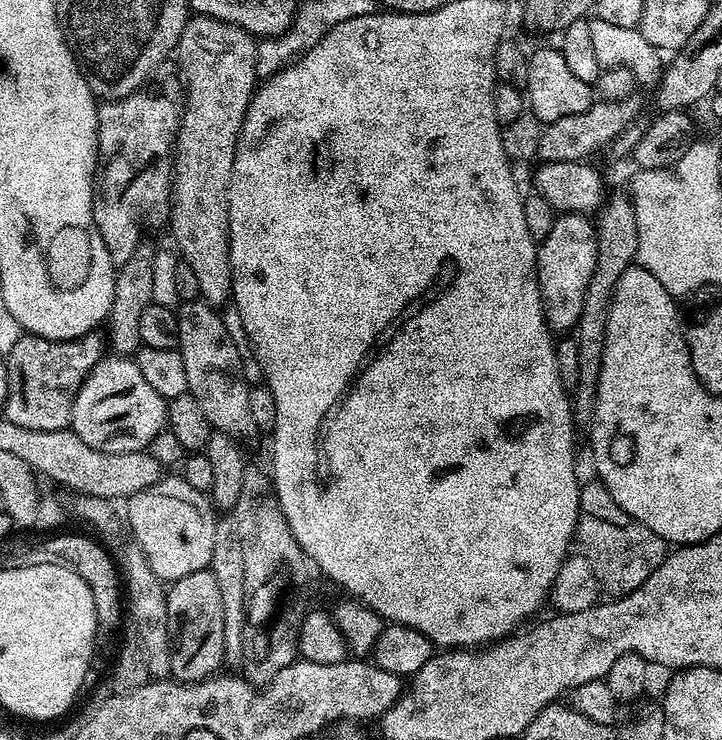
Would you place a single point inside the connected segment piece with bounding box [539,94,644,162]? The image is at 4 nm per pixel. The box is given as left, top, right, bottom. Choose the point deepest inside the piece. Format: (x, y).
(578, 136)

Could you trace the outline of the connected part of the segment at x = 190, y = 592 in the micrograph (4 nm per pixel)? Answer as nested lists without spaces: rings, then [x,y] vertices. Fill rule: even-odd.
[[[210,570],[186,574],[186,578],[171,581],[168,594],[168,638],[172,649],[171,675],[181,684],[197,684],[199,680],[217,675],[224,659],[224,635],[226,618],[222,614],[222,590],[218,590],[218,578]]]

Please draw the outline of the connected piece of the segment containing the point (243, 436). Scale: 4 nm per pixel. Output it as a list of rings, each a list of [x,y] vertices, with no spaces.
[[[192,300],[192,301],[183,301],[178,307],[176,311],[176,317],[179,320],[178,324],[178,330],[179,330],[179,349],[180,353],[183,356],[183,362],[185,363],[185,371],[186,371],[186,380],[187,380],[187,386],[188,386],[188,392],[192,393],[198,402],[202,404],[202,409],[204,409],[204,413],[206,415],[206,418],[209,420],[210,426],[217,432],[226,433],[228,436],[233,436],[236,439],[247,442],[248,439],[254,437],[255,435],[259,435],[259,428],[257,426],[257,423],[254,422],[254,416],[250,412],[250,402],[249,402],[249,394],[251,392],[251,387],[249,383],[247,382],[245,376],[244,376],[244,356],[241,355],[240,352],[242,352],[241,347],[232,340],[227,327],[225,326],[225,322],[223,320],[223,317],[221,316],[221,313],[210,304],[205,303],[203,300]]]

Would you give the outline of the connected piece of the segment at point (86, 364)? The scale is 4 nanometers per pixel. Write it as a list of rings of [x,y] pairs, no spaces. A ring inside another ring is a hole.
[[[99,331],[77,340],[47,340],[31,334],[21,335],[14,350],[6,353],[8,362],[8,401],[3,419],[27,430],[58,431],[72,423],[72,407],[84,380],[99,360],[105,359],[106,340]]]

